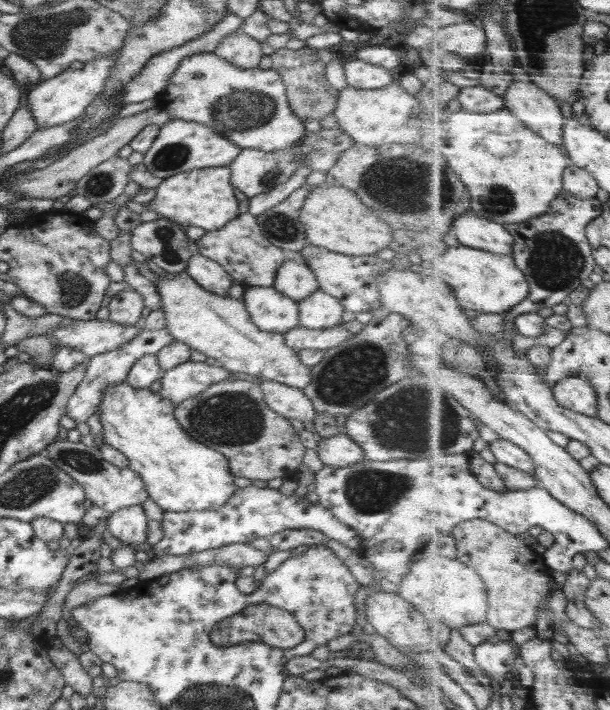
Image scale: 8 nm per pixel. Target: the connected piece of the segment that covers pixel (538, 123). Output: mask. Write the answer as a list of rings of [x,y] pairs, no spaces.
[[[512,84],[513,88],[508,90],[505,100],[505,108],[512,114],[516,114],[531,130],[538,132],[545,140],[560,146],[562,150],[567,150],[564,141],[565,129],[567,128],[567,116],[561,108],[559,101],[548,92],[541,90],[538,84]]]

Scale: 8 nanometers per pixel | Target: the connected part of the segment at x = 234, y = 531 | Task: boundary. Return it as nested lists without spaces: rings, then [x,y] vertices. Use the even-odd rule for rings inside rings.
[[[255,485],[239,488],[230,496],[230,500],[216,510],[190,510],[190,512],[170,512],[164,511],[162,516],[163,538],[152,546],[152,556],[161,557],[162,555],[185,555],[188,553],[197,553],[214,548],[220,548],[222,545],[250,543],[252,539],[264,538],[282,532],[283,530],[298,530],[302,528],[318,530],[329,539],[340,541],[348,548],[355,549],[362,554],[360,537],[357,532],[348,525],[341,523],[332,512],[326,510],[319,503],[312,503],[307,498],[300,498],[296,494],[286,496],[280,490],[270,487],[258,488]]]

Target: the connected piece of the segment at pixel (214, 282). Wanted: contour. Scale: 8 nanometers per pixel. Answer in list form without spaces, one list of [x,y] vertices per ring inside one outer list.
[[[200,254],[191,255],[185,273],[200,284],[204,290],[218,294],[218,296],[229,296],[228,290],[234,280],[214,260]]]

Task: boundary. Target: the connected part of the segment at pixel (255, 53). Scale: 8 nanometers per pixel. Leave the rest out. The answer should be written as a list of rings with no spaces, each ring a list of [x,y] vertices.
[[[241,30],[226,34],[213,53],[240,68],[258,68],[263,55],[261,43],[252,40]]]

